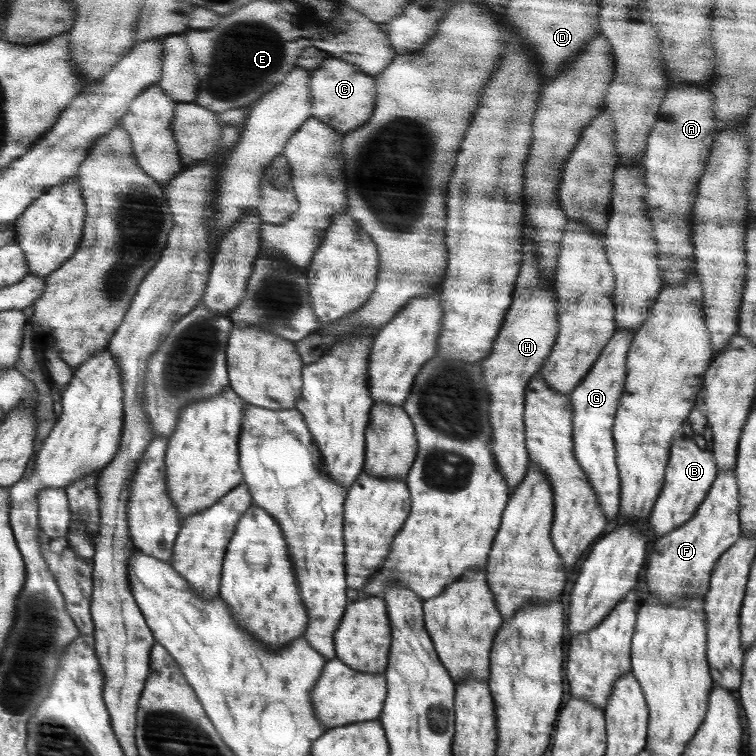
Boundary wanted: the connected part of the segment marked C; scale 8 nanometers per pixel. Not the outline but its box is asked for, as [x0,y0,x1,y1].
[311,55,378,134]

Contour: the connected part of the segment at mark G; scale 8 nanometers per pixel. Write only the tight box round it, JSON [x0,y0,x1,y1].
[570,329,632,519]

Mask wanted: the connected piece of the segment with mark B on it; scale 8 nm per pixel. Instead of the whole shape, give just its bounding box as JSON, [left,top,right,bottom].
[648,436,719,538]

